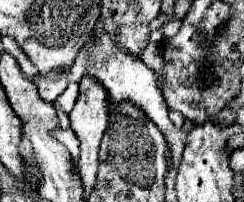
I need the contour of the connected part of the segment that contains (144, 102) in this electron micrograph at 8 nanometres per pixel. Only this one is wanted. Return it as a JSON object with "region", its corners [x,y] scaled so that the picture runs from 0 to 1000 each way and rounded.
{"region":[[[430,149],[406,178],[373,178],[357,228],[365,228],[365,248],[332,248],[307,317],[291,317],[258,356],[225,347],[225,356],[201,356],[201,366],[152,366],[143,376],[143,426],[152,426],[152,455],[160,455],[168,495],[217,505],[275,436],[283,406],[324,406],[340,376],[381,376],[447,446],[447,475],[471,515],[520,505],[520,515],[570,535],[652,634],[652,653],[668,663],[668,683],[684,693],[684,713],[701,733],[701,832],[725,832],[734,802],[742,802],[742,743],[758,733],[758,703],[766,703],[766,653],[717,644],[709,604],[693,594],[693,535],[684,535],[684,515],[668,495],[668,465],[643,426],[635,366],[594,327],[586,297],[553,287],[512,238],[488,238],[471,218],[463,178]]]}

